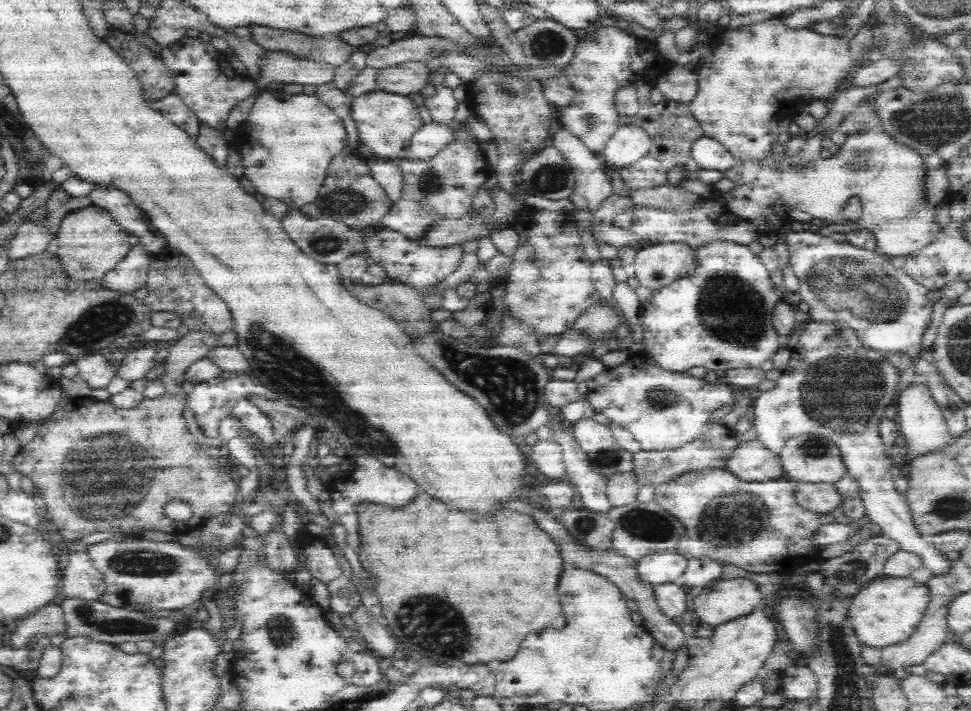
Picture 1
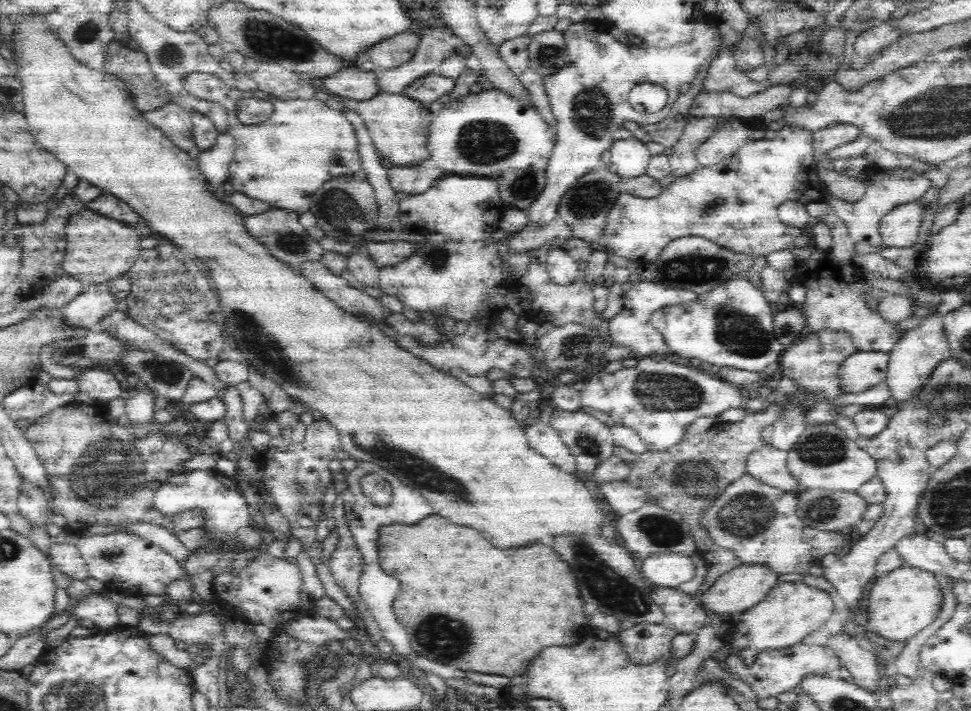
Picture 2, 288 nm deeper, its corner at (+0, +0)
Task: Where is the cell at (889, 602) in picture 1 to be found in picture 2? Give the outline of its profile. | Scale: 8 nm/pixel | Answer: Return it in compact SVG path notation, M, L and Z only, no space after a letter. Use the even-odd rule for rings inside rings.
M908 564L882 576L880 580L872 582L870 586L870 606L868 606L868 630L874 632L874 636L890 642L908 642L914 636L918 636L922 630L926 630L942 612L944 596L942 586L930 572L910 568Z

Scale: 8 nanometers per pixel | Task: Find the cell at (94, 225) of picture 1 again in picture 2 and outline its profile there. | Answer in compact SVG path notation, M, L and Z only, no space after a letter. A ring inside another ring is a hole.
M88 208L80 210L68 220L64 234L66 234L64 270L66 274L74 276L82 284L94 286L102 282L112 282L120 274L130 272L132 264L142 254L142 248L140 248L142 238L132 228L126 228L124 224Z

